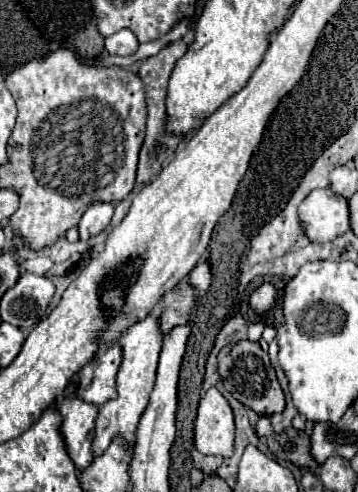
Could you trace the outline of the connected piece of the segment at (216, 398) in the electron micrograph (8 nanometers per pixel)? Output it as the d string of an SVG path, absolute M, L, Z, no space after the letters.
M209 388L207 394L199 402L197 420L195 420L195 448L207 456L223 456L229 458L233 454L233 438L235 438L235 424L233 412L229 402L217 388Z

